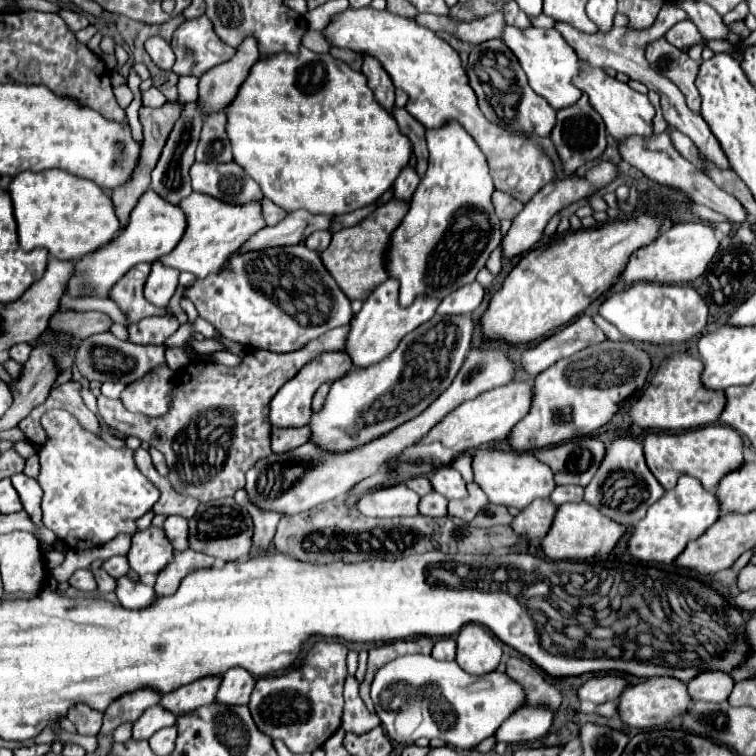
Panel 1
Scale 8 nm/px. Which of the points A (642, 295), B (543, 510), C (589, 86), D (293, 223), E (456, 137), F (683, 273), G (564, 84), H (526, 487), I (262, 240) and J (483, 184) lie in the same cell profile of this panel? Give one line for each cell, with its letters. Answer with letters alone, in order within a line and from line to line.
A
B
C
D I
E J
F
G
H

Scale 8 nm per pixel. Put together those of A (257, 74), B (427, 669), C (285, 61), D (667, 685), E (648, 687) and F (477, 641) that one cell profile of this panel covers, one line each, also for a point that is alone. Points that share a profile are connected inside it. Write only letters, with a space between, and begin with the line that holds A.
A C
B
D E
F

